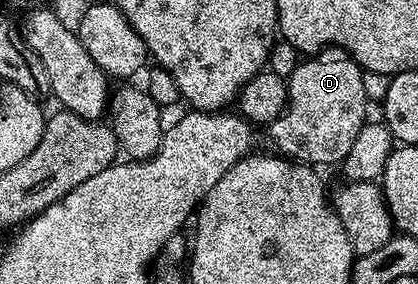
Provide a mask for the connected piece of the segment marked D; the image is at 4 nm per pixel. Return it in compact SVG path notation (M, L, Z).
M328 48L322 51L321 56L311 56L306 60L300 61L299 67L291 73L291 77L286 79L287 83L287 106L283 109L283 114L277 120L273 120L266 127L265 133L271 137L271 142L276 146L278 153L288 160L304 163L312 168L320 168L319 166L331 166L342 163L345 156L349 156L349 147L353 145L353 140L357 140L357 132L361 132L364 122L368 121L367 114L367 86L363 83L365 71L358 62L353 61L344 55L342 50Z

